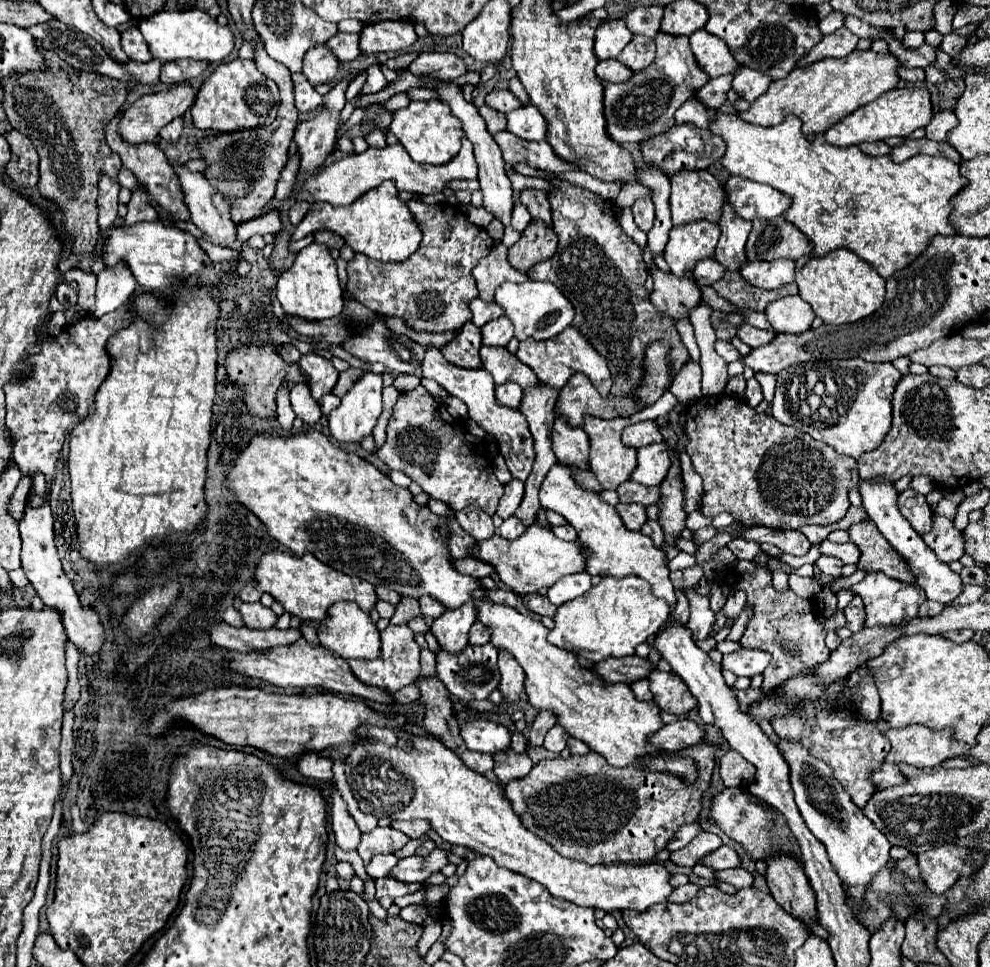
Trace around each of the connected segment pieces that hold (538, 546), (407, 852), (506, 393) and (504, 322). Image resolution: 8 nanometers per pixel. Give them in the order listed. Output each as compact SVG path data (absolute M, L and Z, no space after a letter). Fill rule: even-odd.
M532 523L526 527L526 533L522 533L516 539L504 539L500 535L492 535L486 541L478 541L478 551L468 551L470 557L476 557L488 565L494 567L500 581L508 585L516 595L530 595L540 591L542 587L550 587L554 581L558 581L564 575L580 573L586 567L586 559L580 553L580 545L572 541L562 541L554 537L554 533L538 523Z
M424 835L422 839L410 840L401 850L395 852L394 855L399 859L412 856L415 854L417 847L426 839L428 839L427 835Z
M504 383L504 385L498 385L496 387L496 401L506 405L506 407L512 407L512 409L518 409L520 407L520 401L522 401L522 389L518 383Z
M502 315L496 321L490 321L482 327L484 345L502 345L502 347L506 347L512 337L514 337L514 325L506 315Z

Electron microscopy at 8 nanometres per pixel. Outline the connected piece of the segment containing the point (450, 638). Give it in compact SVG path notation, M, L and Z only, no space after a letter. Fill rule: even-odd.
M470 601L458 609L446 609L430 627L440 647L450 653L462 651L468 645L468 631L476 621L476 615L476 605Z

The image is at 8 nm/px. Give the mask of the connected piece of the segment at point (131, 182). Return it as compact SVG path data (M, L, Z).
M122 165L122 169L118 171L118 181L120 181L120 185L122 185L122 187L128 187L128 189L138 187L136 177L134 177L134 175L132 175L132 171L130 171L130 169L126 169L124 165Z

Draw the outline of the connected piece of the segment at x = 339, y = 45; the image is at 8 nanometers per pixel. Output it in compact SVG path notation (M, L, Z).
M338 31L334 37L330 37L326 47L330 47L330 51L342 63L350 63L350 61L354 61L360 55L358 35L356 33L342 33L342 31Z

